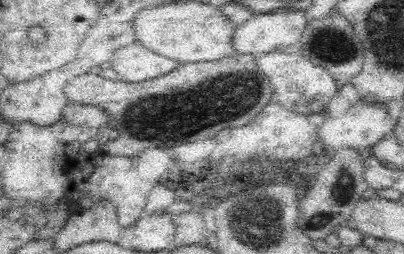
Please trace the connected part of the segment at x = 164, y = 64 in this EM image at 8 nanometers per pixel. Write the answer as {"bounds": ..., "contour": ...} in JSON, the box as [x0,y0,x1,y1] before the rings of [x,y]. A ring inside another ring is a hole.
{"bounds":[110,44,179,83],"contour":[[[131,44],[115,50],[110,65],[117,72],[118,80],[129,83],[157,78],[179,66],[177,62],[151,52],[142,44]]]}

